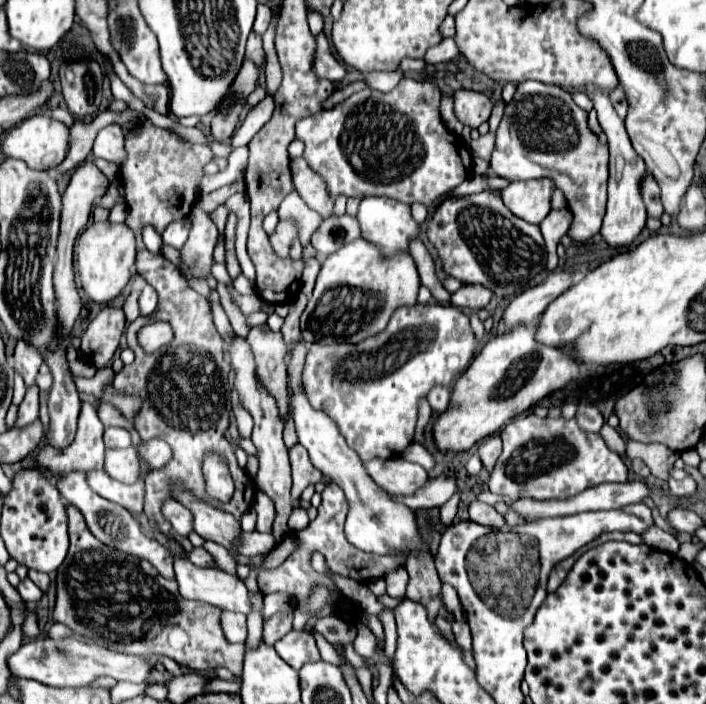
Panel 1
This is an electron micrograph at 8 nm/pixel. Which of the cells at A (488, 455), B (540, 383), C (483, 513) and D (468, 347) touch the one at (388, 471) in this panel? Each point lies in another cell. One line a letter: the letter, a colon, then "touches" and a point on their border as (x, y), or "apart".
A: apart
B: apart
C: apart
D: touches (382, 459)

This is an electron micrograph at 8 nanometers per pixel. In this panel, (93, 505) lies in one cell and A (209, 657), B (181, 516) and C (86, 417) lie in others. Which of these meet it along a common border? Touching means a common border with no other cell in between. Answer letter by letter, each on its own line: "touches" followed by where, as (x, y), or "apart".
A: touches (115, 548)
B: apart
C: touches (75, 470)

